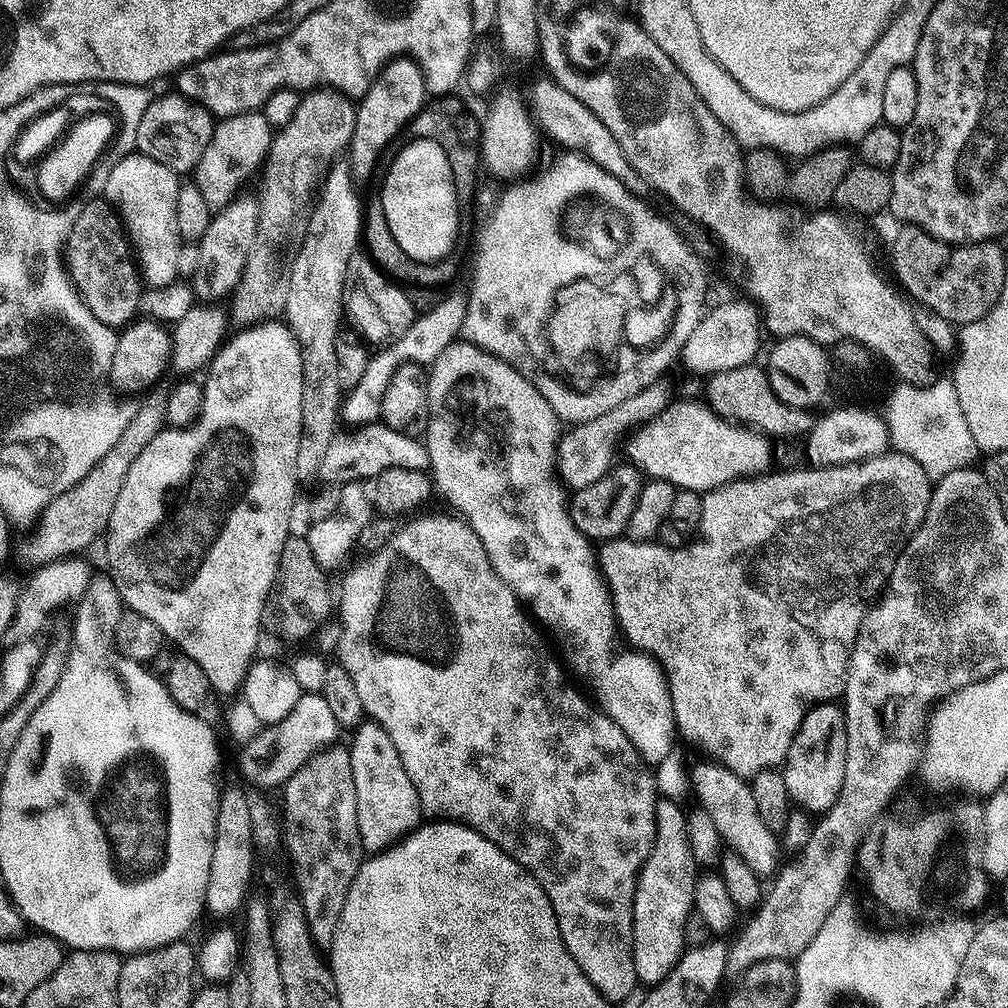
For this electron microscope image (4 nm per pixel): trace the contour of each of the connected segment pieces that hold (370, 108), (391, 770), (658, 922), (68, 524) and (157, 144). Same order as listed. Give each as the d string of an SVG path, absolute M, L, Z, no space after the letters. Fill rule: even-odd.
M397 58L376 75L370 90L359 97L356 104L356 121L352 141L346 149L346 167L353 180L363 182L377 171L383 150L393 139L399 137L426 104L424 74L414 61Z
M365 722L351 736L352 744L347 749L350 770L354 770L358 834L365 853L375 854L391 848L417 828L422 820L420 803L414 782L410 782L410 774L406 774L406 766L402 766L402 758L398 758L398 750L382 726Z
M675 800L656 801L656 841L640 871L632 907L632 953L634 974L641 985L662 982L686 950L684 931L688 915L694 910L694 886L698 865L688 841L688 817Z
M152 390L143 397L137 408L134 408L130 422L122 430L122 436L110 450L92 467L90 474L82 478L70 490L59 492L44 507L39 519L35 521L32 533L25 540L15 541L14 554L16 560L27 570L35 570L43 564L52 564L73 554L80 554L96 539L103 537L108 530L110 514L114 514L114 506L118 502L118 494L122 494L122 482L126 482L126 474L130 474L130 466L134 466L134 458L150 446L150 442L166 427L167 395L163 391ZM148 396L148 397L147 397ZM36 528L36 529L35 529Z
M179 94L171 95L157 95L150 106L146 106L142 122L138 122L135 151L154 158L154 162L162 162L162 166L166 166L171 172L191 173L202 158L202 150L206 150L210 142L214 117L200 104L195 104Z

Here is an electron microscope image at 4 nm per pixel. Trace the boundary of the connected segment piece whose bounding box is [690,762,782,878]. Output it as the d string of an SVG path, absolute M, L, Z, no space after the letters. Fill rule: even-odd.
M704 763L708 764L693 767L690 772L690 784L694 796L696 792L700 799L699 807L704 808L706 814L710 814L710 819L714 821L714 827L724 839L725 845L735 852L738 858L742 858L742 862L746 862L746 866L750 866L756 876L775 877L782 864L782 844L777 833L772 832L770 826L766 826L766 822L762 822L758 815L758 805L754 802L751 783L718 763Z

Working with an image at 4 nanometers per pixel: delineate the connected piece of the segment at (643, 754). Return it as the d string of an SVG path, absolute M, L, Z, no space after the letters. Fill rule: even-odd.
M457 342L446 346L446 350L442 350L442 354L438 354L438 358L431 364L427 378L428 431L424 433L422 439L430 454L428 466L435 491L439 495L441 492L457 508L453 509L472 527L474 534L478 534L478 538L482 542L482 550L486 550L486 558L490 558L490 566L494 566L498 578L502 578L502 582L506 582L506 586L510 586L510 590L520 600L521 605L545 629L548 627L552 631L553 638L560 643L561 653L559 652L559 655L562 657L563 663L569 669L572 667L588 683L589 689L587 688L587 691L594 697L595 703L618 725L622 734L626 734L626 738L630 738L630 742L634 742L634 746L640 751L640 757L643 758L645 764L649 766L660 764L662 758L666 758L666 754L673 752L675 744L672 743L678 740L668 680L664 676L663 668L648 653L629 646L622 639L622 633L616 622L616 612L612 608L612 596L608 592L608 583L604 580L603 573L600 572L593 541L583 536L574 526L570 511L570 496L558 475L557 449L562 435L562 422L554 414L550 402L546 402L546 398L542 398L542 394L537 388L526 378L522 378L522 374L518 374L518 370L514 370L514 366L502 362L494 354L467 342Z

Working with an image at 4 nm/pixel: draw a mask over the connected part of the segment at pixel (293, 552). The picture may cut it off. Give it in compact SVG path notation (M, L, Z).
M289 535L282 546L272 592L264 603L263 631L276 635L288 646L310 639L334 612L334 592L328 589L328 576L329 573L314 562L307 539L303 535Z

